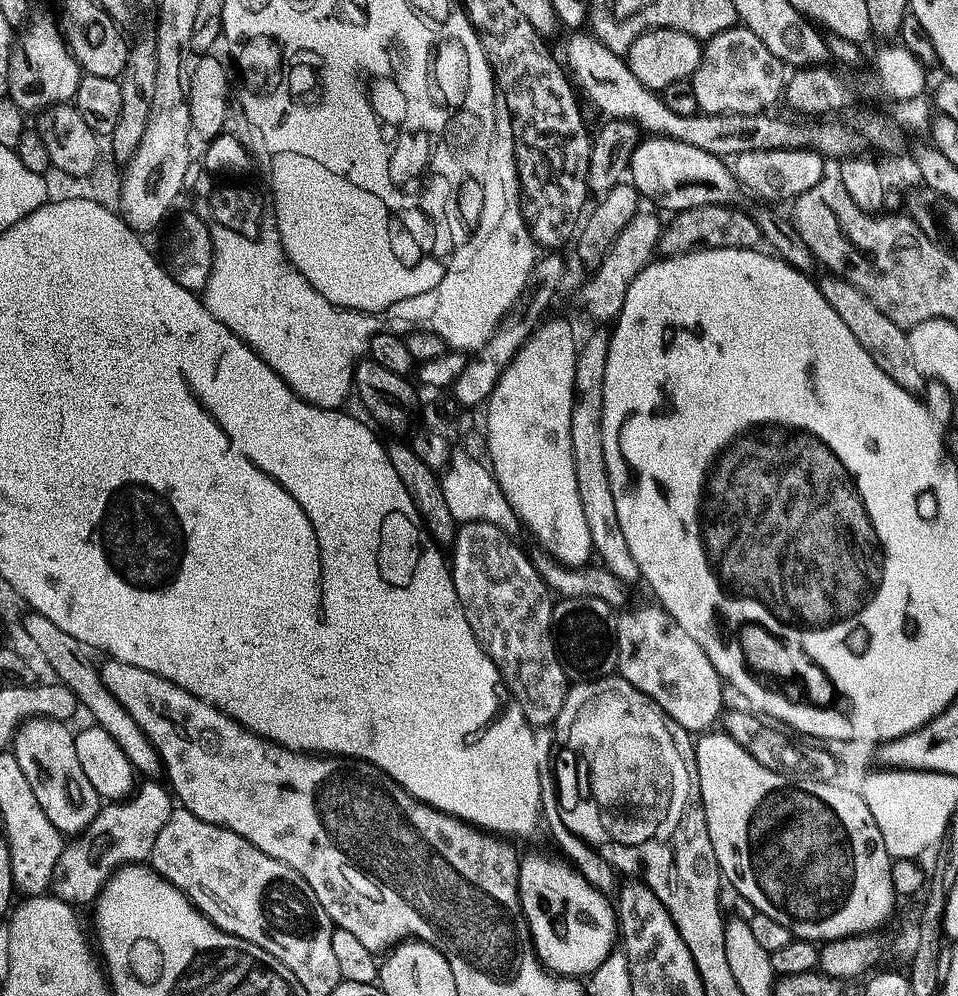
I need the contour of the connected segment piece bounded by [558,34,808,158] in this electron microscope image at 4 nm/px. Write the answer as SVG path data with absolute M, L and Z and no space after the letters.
M572 34L572 37L564 44L564 49L558 52L558 60L564 71L570 77L573 85L578 89L579 95L585 101L589 100L598 111L612 122L631 122L637 129L645 128L648 134L656 138L667 138L686 142L690 146L698 146L698 150L706 150L710 154L721 158L735 158L747 152L764 152L773 148L797 148L805 143L808 132L804 128L792 126L788 122L780 122L772 117L772 114L757 114L755 116L743 116L734 114L733 116L691 116L682 118L678 114L673 114L670 106L657 93L651 92L628 68L628 61L623 55L609 50L601 40L596 39L595 35L578 36L582 34Z

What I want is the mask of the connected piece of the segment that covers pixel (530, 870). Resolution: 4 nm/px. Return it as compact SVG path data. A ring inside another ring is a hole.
M523 857L520 911L530 933L530 942L536 948L536 956L552 975L588 978L608 961L617 947L617 909L605 893L586 882L571 864L560 860Z

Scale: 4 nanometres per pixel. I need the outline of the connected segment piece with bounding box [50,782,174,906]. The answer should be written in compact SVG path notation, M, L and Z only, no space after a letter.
M160 782L141 783L128 799L101 807L92 825L65 847L53 872L51 895L73 906L95 905L108 881L121 868L151 861L158 834L162 834L174 811L173 793L163 783L156 783Z

